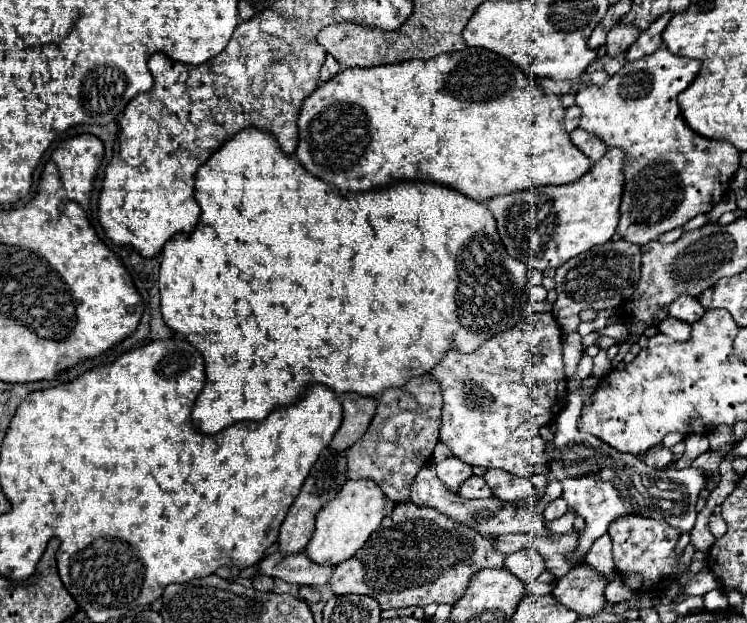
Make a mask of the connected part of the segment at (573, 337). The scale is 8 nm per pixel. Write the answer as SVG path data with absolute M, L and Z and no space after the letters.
M568 333L564 335L564 369L566 369L566 379L574 375L580 359L582 359L582 345L580 345L580 335L578 333Z

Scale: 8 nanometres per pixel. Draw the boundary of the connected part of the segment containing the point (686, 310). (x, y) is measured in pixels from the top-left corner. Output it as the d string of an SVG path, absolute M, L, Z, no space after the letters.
M678 297L678 301L674 301L670 305L670 317L684 321L684 323L696 323L700 317L704 315L704 309L700 305L700 301L696 297Z

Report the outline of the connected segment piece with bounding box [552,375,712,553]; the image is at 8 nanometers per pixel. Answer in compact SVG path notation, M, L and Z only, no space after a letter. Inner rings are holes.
M594 375L582 381L582 391L578 395L570 395L564 411L556 417L556 461L552 463L552 473L560 479L568 507L574 509L580 517L584 517L584 531L578 541L580 553L588 553L592 543L602 537L608 527L624 515L642 515L650 519L664 519L666 523L682 529L682 533L690 531L696 521L696 501L700 491L712 479L710 473L702 469L654 469L648 467L640 457L630 457L628 453L618 453L610 449L604 441L594 439L588 433L578 429L578 417L584 405L584 395L592 395L596 391L598 379Z

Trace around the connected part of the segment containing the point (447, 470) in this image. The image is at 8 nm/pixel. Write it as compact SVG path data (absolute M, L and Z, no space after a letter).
M450 457L450 459L444 459L442 463L438 463L436 471L438 471L438 479L452 493L458 493L460 485L472 475L472 467L462 465L462 461L458 461L456 457Z

